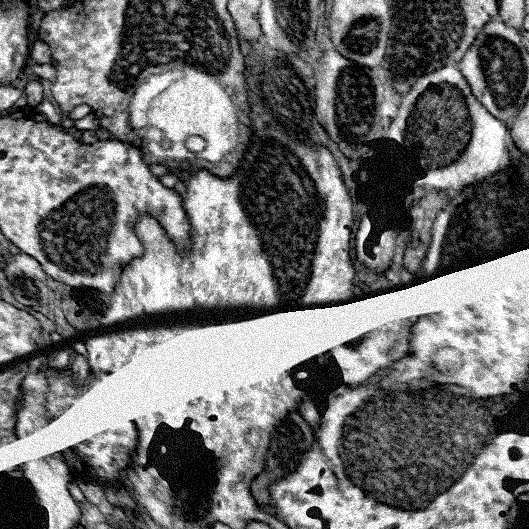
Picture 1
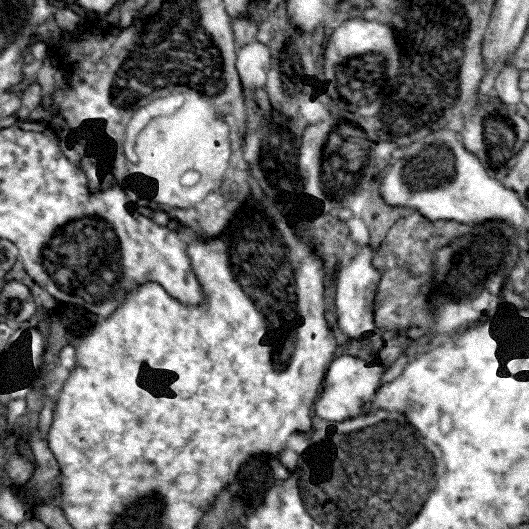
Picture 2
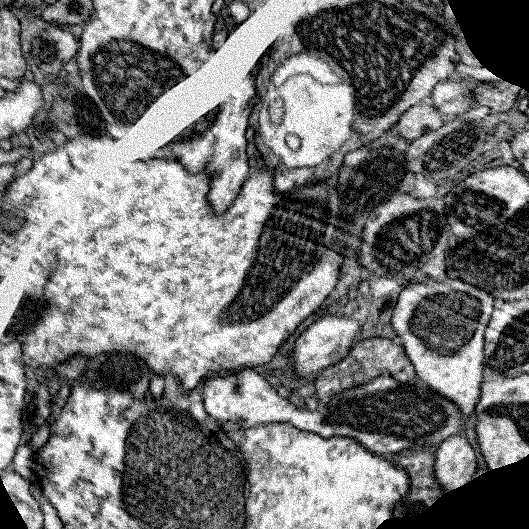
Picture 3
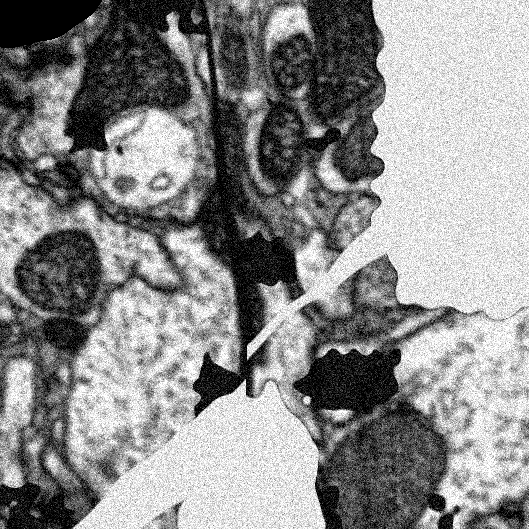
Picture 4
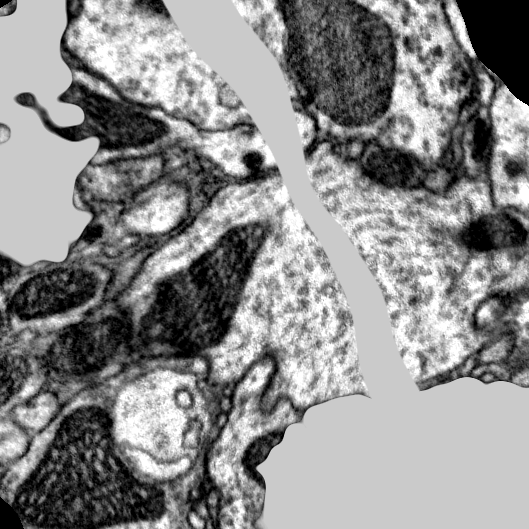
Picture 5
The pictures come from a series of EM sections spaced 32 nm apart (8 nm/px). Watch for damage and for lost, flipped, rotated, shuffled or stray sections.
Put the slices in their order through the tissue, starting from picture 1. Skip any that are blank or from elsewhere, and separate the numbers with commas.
1, 5, 3, 4, 2

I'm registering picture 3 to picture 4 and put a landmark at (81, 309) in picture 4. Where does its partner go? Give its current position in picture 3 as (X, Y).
(117, 121)

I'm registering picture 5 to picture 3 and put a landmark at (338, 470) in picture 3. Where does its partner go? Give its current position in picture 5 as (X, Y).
(142, 67)

